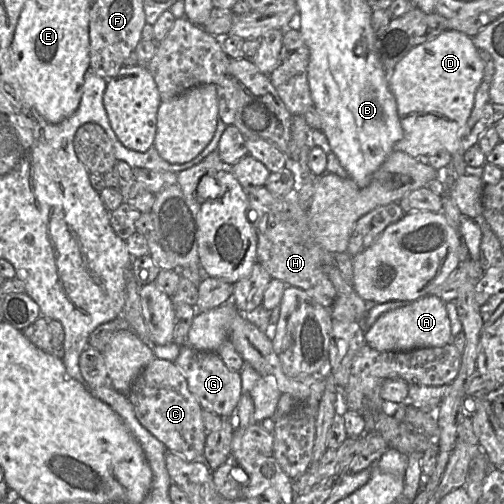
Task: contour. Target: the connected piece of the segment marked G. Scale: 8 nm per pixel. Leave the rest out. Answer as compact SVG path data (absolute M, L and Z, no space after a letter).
M180 345L180 353L174 363L185 376L190 392L204 410L222 418L231 418L242 394L240 371L229 369L215 352L200 351L190 345Z

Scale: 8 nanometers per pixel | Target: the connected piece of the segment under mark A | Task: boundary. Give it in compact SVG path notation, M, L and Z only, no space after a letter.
M435 295L424 296L401 308L383 313L365 332L366 345L383 352L442 347L451 341L451 325L445 302Z

